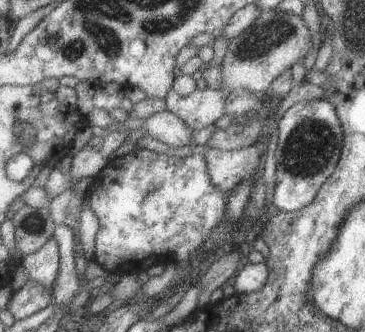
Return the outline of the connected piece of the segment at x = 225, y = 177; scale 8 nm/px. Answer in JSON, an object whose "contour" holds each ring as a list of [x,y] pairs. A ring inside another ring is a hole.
{"contour":[[[256,146],[242,147],[238,151],[219,150],[204,147],[201,153],[208,169],[208,179],[216,189],[225,192],[238,185],[246,175],[254,179],[258,167],[263,165],[265,151],[260,152]]]}

